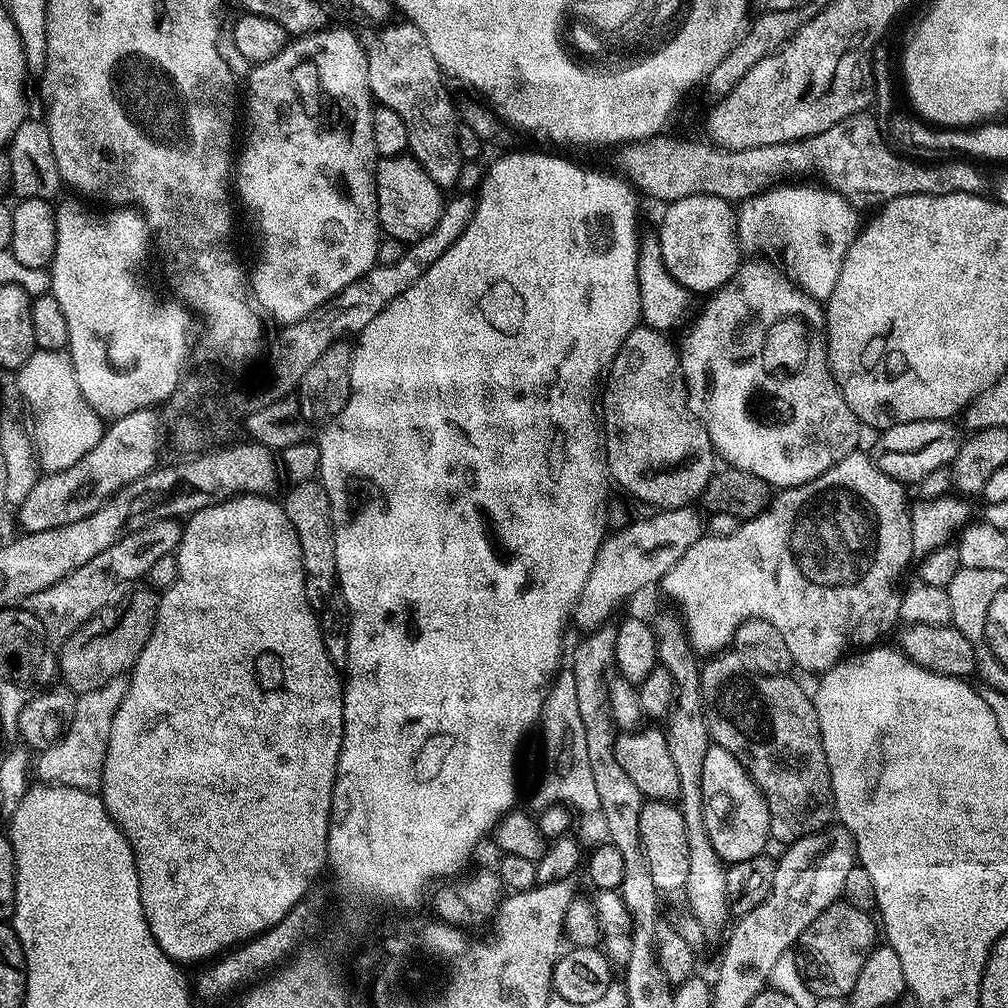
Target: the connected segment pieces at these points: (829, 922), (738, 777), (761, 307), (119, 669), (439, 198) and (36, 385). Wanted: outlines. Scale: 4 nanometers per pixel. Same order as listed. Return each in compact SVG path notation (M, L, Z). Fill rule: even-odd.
M837 902L822 910L822 914L818 914L818 918L806 926L798 941L798 948L804 951L808 959L806 976L812 993L821 1001L836 1000L839 996L851 997L858 974L862 974L862 966L878 940L878 928L874 920L872 925L871 918L862 909L844 903Z
M712 744L706 750L706 759L702 766L702 786L700 787L700 806L704 810L704 829L725 865L746 862L746 858L754 858L765 851L770 844L770 822L768 807L764 801L760 787L752 781L748 771L741 766L738 758L730 754L730 750L722 750L722 746Z
M741 263L728 283L711 293L710 298L704 304L704 316L700 317L696 325L688 332L688 337L684 340L684 348L680 352L680 366L684 369L685 381L692 382L696 372L708 372L708 380L712 383L712 389L708 392L708 397L704 400L704 405L698 408L699 415L704 421L706 430L712 439L712 446L716 450L717 457L725 465L746 470L750 474L758 474L771 484L773 489L793 488L799 484L810 482L818 478L830 466L842 462L851 452L857 451L862 433L862 425L857 420L856 415L846 406L846 402L840 393L840 387L836 385L836 379L832 377L832 372L828 368L828 338L826 335L826 312L821 301L815 300L813 296L808 296L801 288L796 287L791 279L783 271L771 268L768 264L748 264Z
M140 586L137 592L123 597L110 608L89 618L77 632L68 637L60 648L58 672L63 683L73 693L98 690L98 686L106 686L110 678L123 676L136 664L142 654L150 634L156 629L156 611L160 605L157 593L151 587Z
M411 154L386 156L376 166L376 209L380 230L385 237L392 237L411 245L434 230L446 203L445 193L422 170Z
M35 351L15 373L27 411L36 419L34 424L34 451L38 464L45 473L61 472L81 460L94 446L98 446L102 431L102 417L84 400L78 390L72 358L67 351Z

